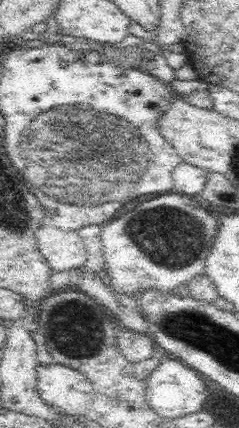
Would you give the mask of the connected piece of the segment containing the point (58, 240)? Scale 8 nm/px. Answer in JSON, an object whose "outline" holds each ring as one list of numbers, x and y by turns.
{"outline":[[58,225,42,226,36,232,36,244,44,260,54,270,78,268,86,262,86,247,79,234,62,232]]}

